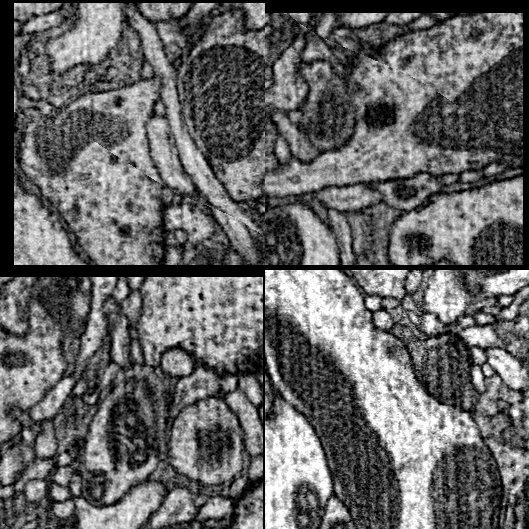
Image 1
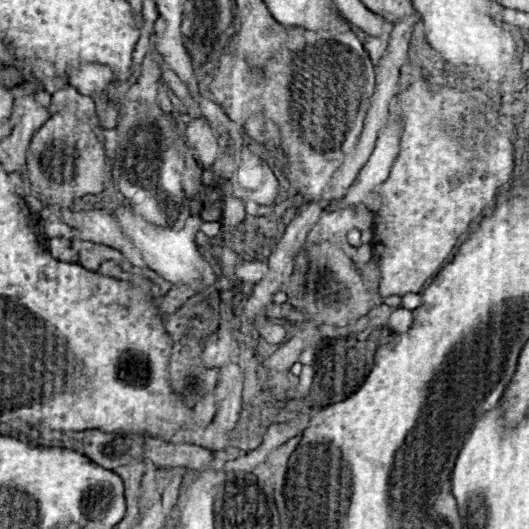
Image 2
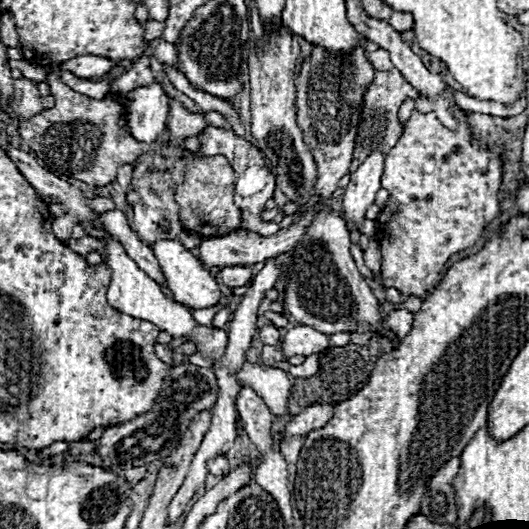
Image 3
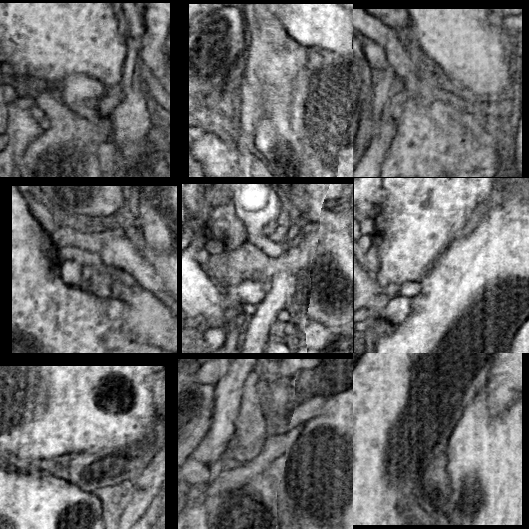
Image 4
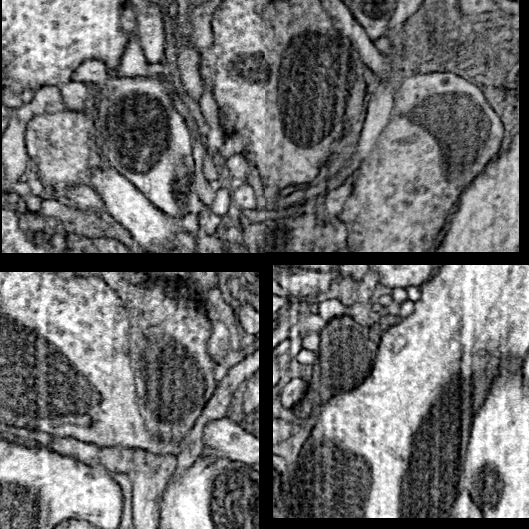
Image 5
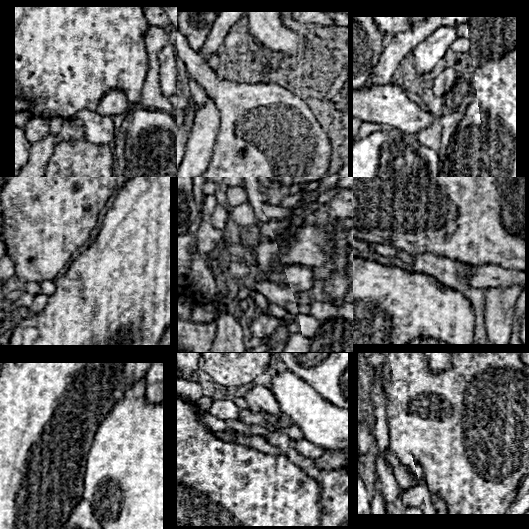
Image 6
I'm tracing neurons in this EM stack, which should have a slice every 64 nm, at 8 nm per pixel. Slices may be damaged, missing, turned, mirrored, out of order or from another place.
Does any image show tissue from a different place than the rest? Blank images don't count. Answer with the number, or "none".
none

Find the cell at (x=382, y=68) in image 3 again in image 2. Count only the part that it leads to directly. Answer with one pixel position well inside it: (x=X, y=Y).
(x=376, y=45)

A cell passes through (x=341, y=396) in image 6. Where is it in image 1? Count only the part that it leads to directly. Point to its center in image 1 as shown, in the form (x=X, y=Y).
(x=121, y=452)

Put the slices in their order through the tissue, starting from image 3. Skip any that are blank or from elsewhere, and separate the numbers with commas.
3, 4, 2, 1, 6, 5

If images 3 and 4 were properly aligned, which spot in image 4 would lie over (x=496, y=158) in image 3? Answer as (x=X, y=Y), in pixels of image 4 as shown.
(x=488, y=157)

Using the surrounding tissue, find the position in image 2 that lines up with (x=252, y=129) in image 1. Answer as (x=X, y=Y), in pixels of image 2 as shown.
(x=298, y=123)

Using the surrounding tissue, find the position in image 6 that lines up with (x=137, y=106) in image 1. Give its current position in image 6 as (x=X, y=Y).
(x=229, y=102)

